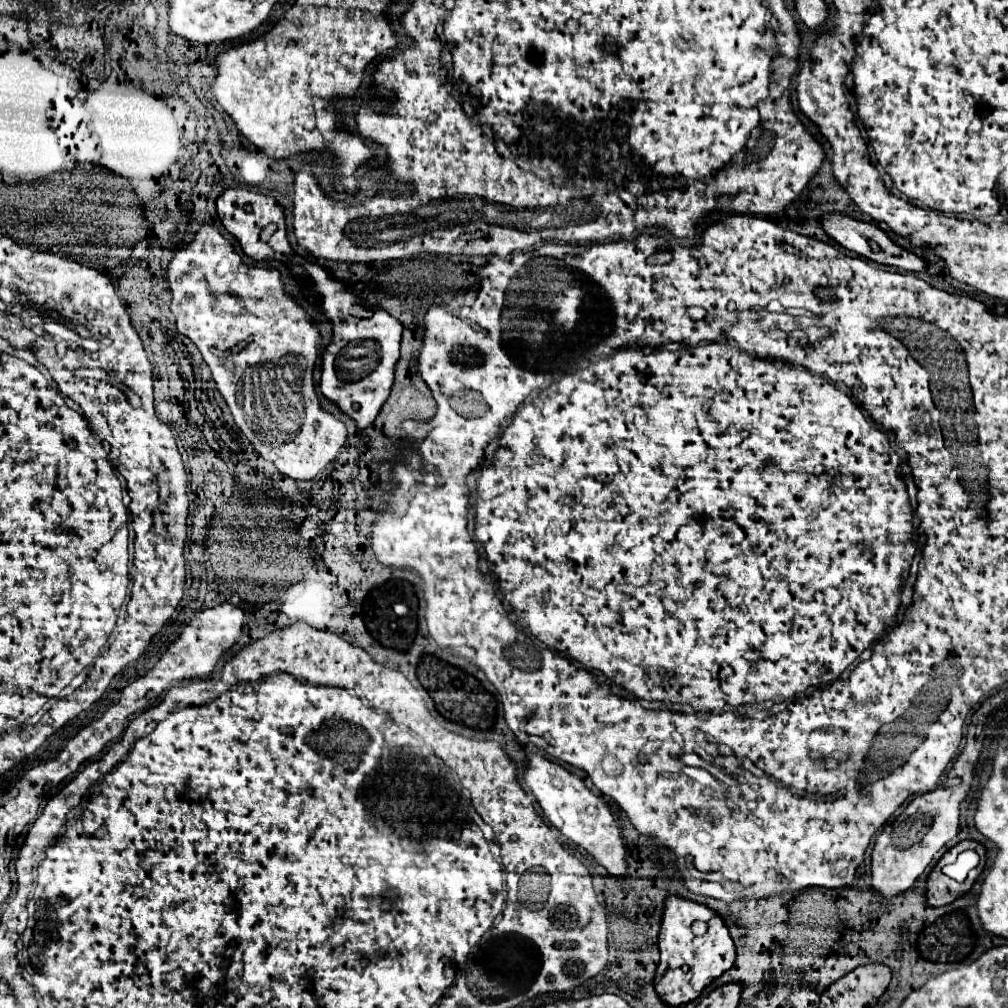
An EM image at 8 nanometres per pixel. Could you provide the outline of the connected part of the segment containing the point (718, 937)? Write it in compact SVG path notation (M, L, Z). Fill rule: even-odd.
M672 893L664 897L658 945L660 945L660 963L654 977L654 987L660 999L672 1007L696 999L700 991L706 985L710 985L716 977L720 977L724 971L728 971L736 959L736 947L724 919L708 905L694 903L690 899ZM694 921L704 921L708 925L708 931L702 937L692 935L690 925Z

